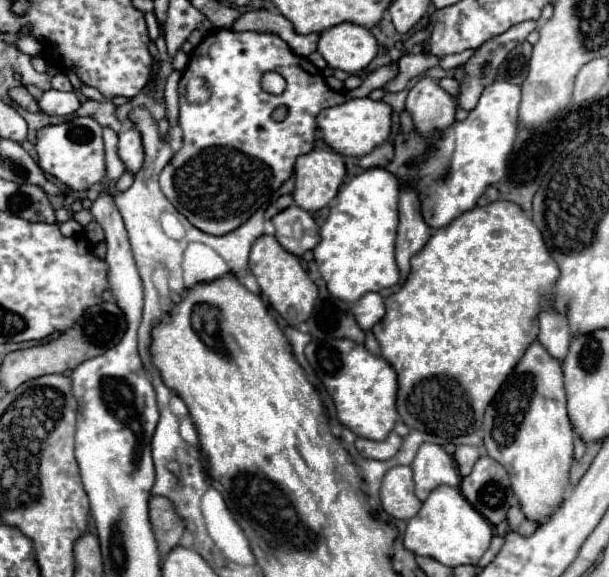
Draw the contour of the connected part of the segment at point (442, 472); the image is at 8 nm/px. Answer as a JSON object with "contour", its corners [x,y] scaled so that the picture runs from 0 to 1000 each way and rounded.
{"contour":[[[696,768],[680,799],[677,799],[677,816],[680,816],[680,837],[683,837],[683,861],[696,868],[709,847],[719,841],[739,841],[739,844],[755,844],[755,820],[749,813],[745,795],[713,768]]]}

